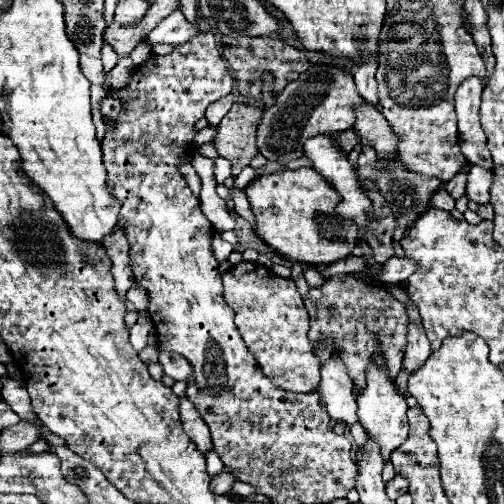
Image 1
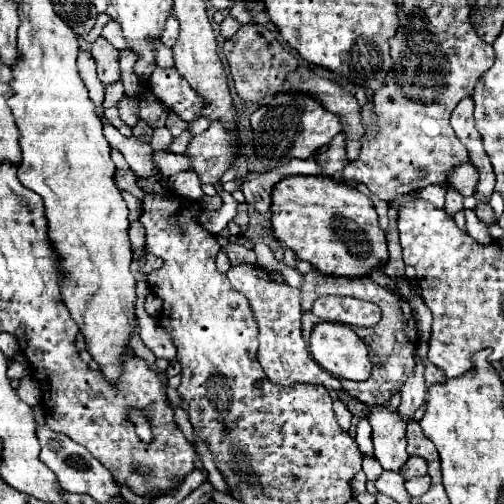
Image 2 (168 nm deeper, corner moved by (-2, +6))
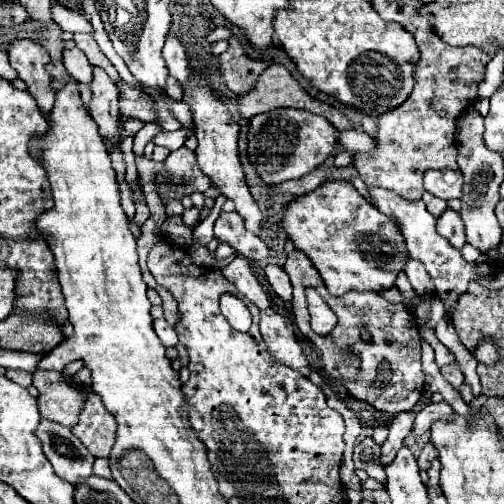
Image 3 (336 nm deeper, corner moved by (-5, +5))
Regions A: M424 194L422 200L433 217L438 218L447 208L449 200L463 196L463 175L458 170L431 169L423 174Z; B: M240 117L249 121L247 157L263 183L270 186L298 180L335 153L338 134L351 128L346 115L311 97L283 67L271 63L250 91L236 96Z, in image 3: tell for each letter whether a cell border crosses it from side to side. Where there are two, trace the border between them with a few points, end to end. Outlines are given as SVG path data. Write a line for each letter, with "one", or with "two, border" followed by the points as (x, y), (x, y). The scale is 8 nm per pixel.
A: two, border (424, 192), (428, 191), (446, 202)
B: two, border (249, 121), (256, 114), (277, 107), (291, 107), (320, 114), (339, 132)

